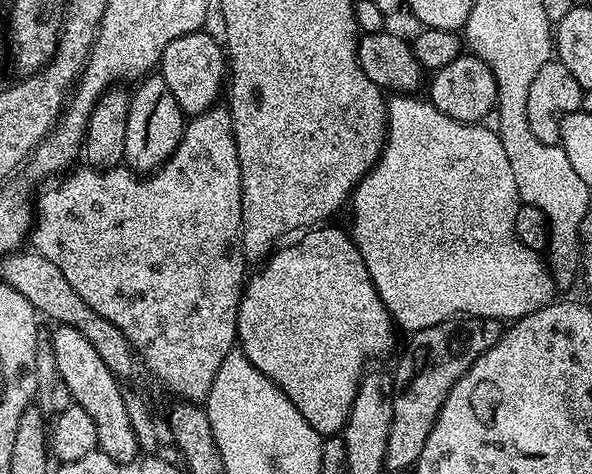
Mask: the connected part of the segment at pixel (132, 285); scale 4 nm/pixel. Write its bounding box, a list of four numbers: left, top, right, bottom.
[30,106,246,402]

